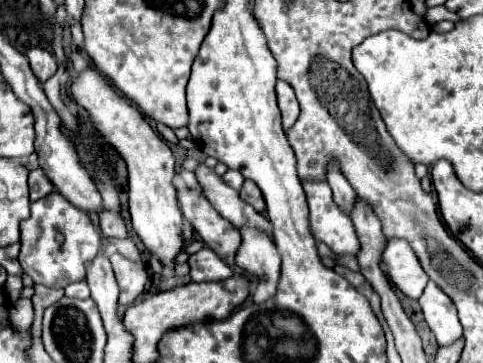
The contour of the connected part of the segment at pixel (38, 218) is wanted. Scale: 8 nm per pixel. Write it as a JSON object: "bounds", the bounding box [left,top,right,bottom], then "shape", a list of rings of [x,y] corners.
{"bounds":[20,191,100,289],"shape":[[[58,191],[34,201],[30,209],[32,215],[20,223],[20,265],[24,273],[28,273],[34,283],[62,289],[72,281],[84,279],[84,263],[92,261],[100,251],[100,233],[92,225],[92,219],[70,205]]]}

